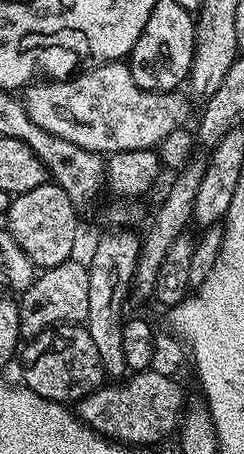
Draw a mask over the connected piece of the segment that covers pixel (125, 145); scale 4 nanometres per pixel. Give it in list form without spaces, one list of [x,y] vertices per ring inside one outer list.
[[[114,62],[86,68],[67,80],[38,79],[24,89],[23,103],[31,122],[43,126],[47,134],[67,138],[67,142],[75,142],[83,150],[112,154],[154,149],[167,134],[182,127],[189,116],[190,101],[181,94],[177,90],[143,90],[135,82],[128,63]]]

